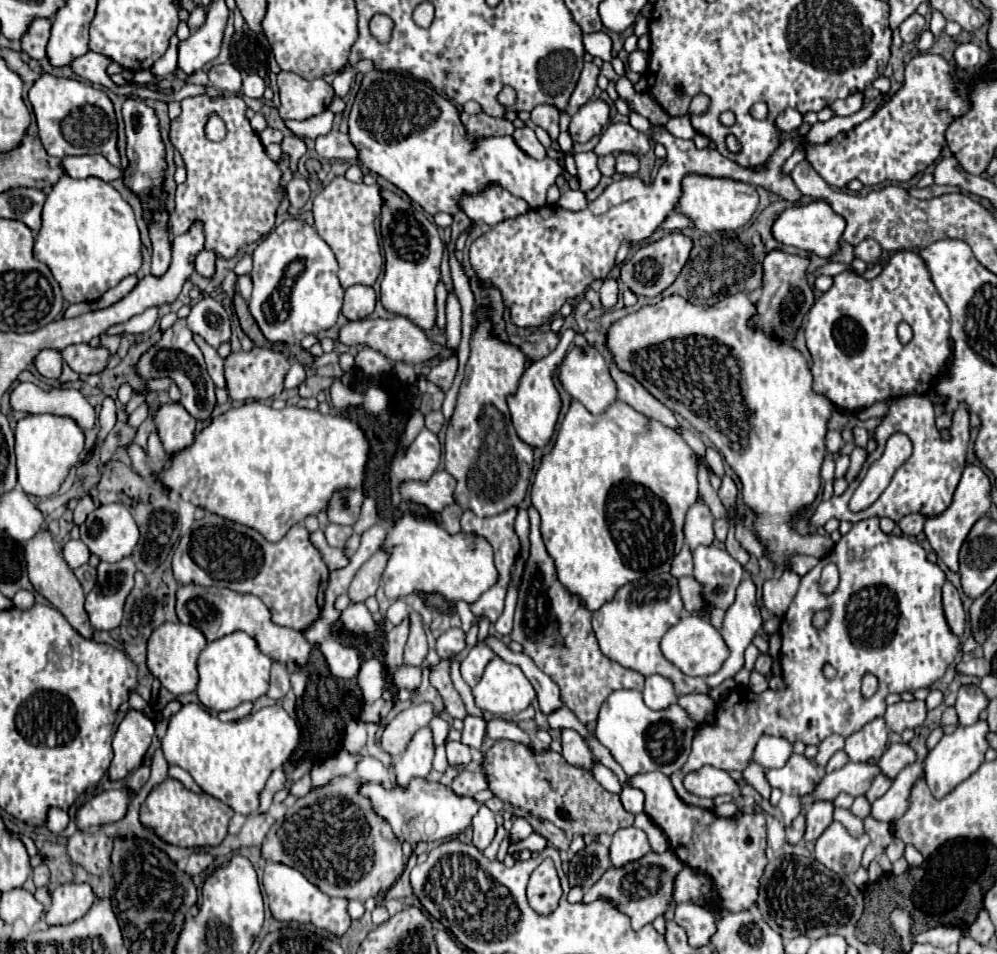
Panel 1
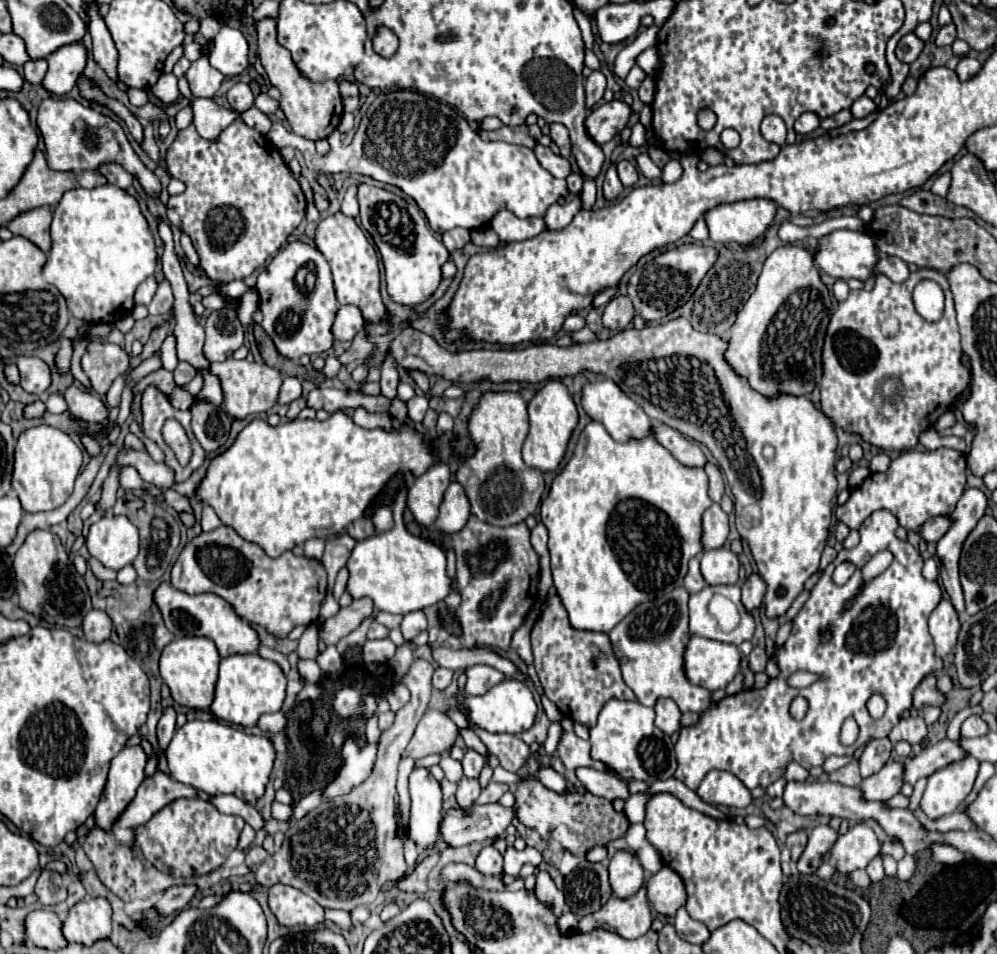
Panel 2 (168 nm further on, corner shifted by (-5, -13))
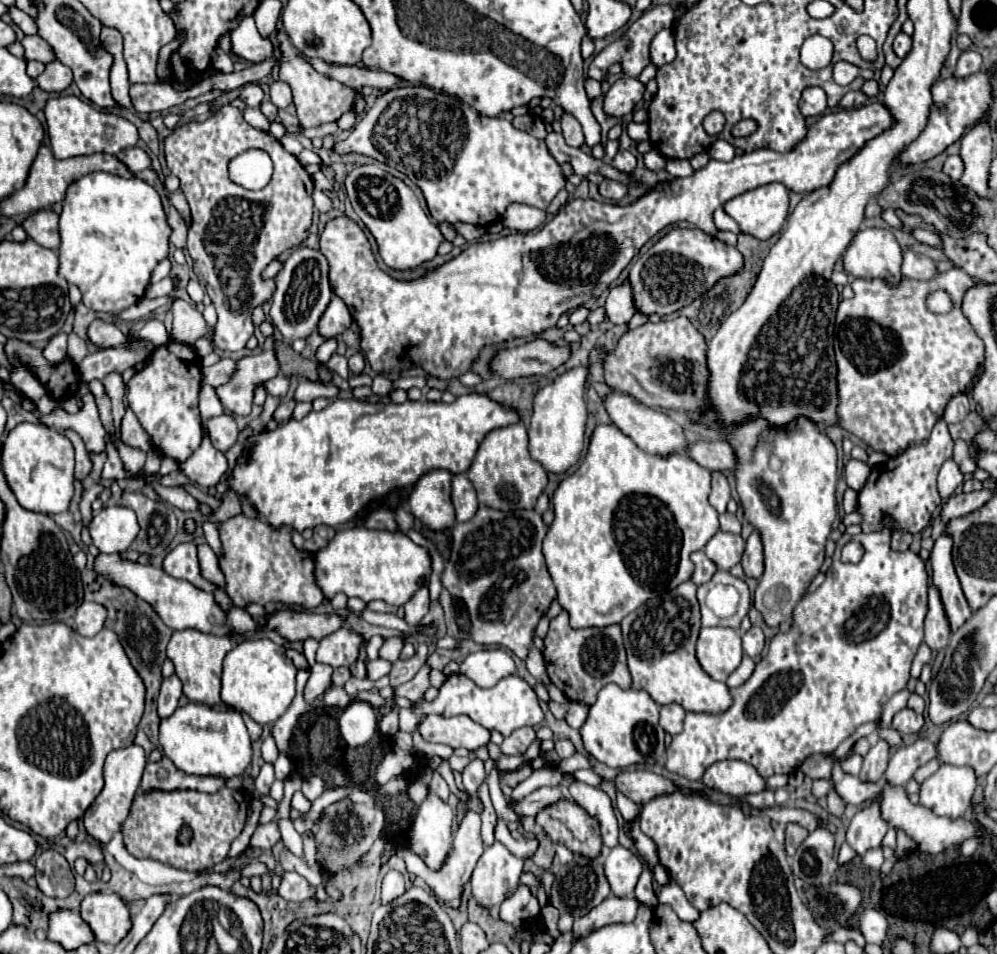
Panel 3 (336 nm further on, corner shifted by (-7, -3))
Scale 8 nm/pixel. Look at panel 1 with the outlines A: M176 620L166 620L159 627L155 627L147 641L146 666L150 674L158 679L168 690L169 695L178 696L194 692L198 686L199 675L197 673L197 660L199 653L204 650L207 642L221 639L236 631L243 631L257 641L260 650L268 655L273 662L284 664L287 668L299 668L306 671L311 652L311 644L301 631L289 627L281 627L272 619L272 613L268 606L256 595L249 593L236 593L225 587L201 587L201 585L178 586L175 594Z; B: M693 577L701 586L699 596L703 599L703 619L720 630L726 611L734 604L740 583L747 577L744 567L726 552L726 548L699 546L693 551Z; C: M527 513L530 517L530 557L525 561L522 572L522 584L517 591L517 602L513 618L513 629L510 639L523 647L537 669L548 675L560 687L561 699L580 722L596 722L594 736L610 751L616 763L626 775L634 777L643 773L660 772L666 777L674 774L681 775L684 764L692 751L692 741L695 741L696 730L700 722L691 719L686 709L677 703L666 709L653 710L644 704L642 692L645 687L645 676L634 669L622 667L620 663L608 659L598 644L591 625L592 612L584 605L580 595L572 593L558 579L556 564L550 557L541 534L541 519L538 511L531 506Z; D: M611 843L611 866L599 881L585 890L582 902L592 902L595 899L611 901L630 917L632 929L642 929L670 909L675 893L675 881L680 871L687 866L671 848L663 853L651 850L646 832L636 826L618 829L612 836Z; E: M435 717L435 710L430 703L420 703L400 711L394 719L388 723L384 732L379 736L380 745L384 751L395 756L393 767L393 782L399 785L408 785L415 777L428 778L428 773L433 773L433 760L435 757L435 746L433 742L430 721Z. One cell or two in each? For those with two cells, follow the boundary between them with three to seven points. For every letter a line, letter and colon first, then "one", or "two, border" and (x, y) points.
A: two, border (175, 620), (195, 626), (207, 641)
B: one
C: two, border (641, 692), (634, 688), (617, 688), (601, 704), (597, 720)
D: two, border (650, 850), (623, 865), (611, 866)
E: two, border (428, 725), (421, 726), (396, 757)

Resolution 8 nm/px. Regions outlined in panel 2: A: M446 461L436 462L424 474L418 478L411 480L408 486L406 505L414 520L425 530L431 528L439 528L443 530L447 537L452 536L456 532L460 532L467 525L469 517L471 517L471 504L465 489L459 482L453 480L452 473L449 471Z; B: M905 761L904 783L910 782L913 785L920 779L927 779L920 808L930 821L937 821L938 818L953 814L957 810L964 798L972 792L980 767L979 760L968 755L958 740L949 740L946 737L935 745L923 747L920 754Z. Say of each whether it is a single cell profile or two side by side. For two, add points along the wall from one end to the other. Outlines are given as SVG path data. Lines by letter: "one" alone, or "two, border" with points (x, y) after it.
A: two, border (452, 479), (444, 491), (438, 508), (438, 515), (433, 523), (434, 525)
B: two, border (968, 755), (937, 769), (926, 778)

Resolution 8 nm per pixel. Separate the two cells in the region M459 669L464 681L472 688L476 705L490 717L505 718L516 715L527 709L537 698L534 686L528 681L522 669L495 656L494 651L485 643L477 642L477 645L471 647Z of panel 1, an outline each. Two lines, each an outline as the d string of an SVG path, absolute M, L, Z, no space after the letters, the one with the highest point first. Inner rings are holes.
M477 642L477 645L468 650L459 669L462 678L468 683L469 687L473 688L480 681L486 665L493 657L495 657L494 651L485 643Z
M499 656L493 657L491 661L488 662L480 681L472 688L472 693L476 705L478 705L486 715L500 718L516 715L516 713L524 711L532 704L534 699L537 698L534 686L528 681L522 669L520 669L518 665L504 661L504 659L501 659Z

